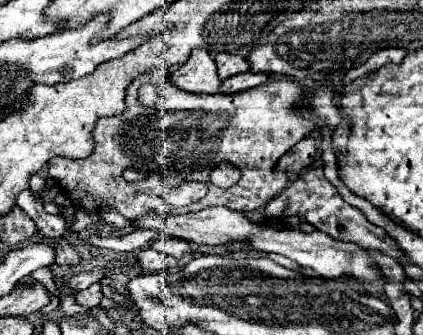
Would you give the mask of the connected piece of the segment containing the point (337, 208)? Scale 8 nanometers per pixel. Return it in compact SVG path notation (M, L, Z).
M309 169L305 175L301 175L297 181L293 181L291 187L281 191L281 195L277 195L263 209L265 219L271 219L271 217L273 219L285 219L285 217L295 215L295 213L301 219L305 219L307 223L311 223L315 229L331 235L337 241L351 241L351 243L357 243L365 249L377 249L377 251L383 251L385 255L391 255L393 259L405 257L405 253L397 247L397 243L381 227L369 223L359 209L347 205L341 199L339 191L323 177L323 169Z

